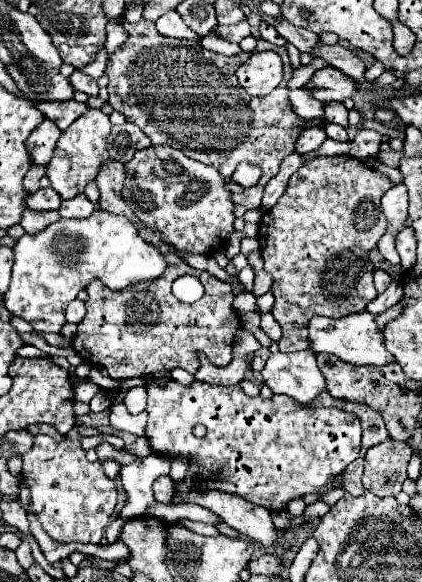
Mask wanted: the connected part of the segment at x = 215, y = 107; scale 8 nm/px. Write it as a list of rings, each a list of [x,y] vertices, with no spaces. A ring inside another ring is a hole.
[[[123,20],[121,24],[123,24],[125,32],[129,34],[129,38],[119,46],[119,50],[115,54],[109,56],[109,68],[105,72],[109,76],[109,86],[107,86],[109,104],[117,112],[121,112],[129,122],[137,124],[141,128],[141,132],[145,132],[145,136],[151,138],[153,144],[169,144],[171,148],[181,150],[185,156],[217,168],[227,184],[227,190],[231,192],[233,204],[241,204],[245,208],[261,208],[261,196],[263,196],[265,184],[279,172],[281,160],[293,152],[293,144],[295,144],[297,136],[301,134],[301,130],[317,124],[317,122],[301,120],[291,110],[291,104],[287,98],[287,94],[289,94],[287,82],[291,80],[293,68],[289,64],[287,48],[275,46],[267,40],[259,40],[259,52],[273,50],[281,56],[283,80],[281,80],[279,88],[275,88],[271,94],[267,94],[263,98],[253,98],[253,96],[245,94],[245,90],[239,88],[235,82],[235,72],[237,72],[239,64],[243,64],[251,54],[221,56],[221,54],[205,50],[199,42],[193,44],[193,40],[173,40],[173,38],[161,36],[151,20],[139,20],[135,24]],[[239,162],[251,162],[251,164],[261,166],[263,178],[259,180],[257,186],[243,188],[231,180],[231,174],[235,172]]]

